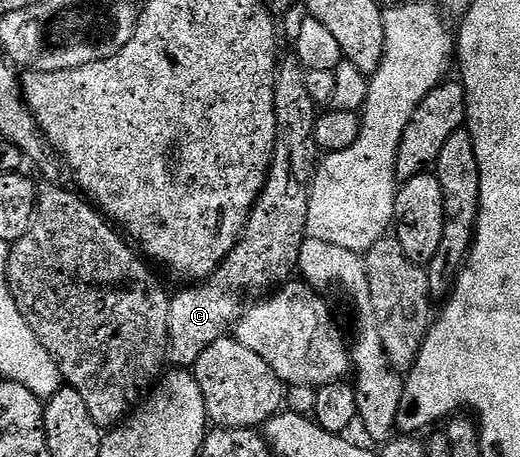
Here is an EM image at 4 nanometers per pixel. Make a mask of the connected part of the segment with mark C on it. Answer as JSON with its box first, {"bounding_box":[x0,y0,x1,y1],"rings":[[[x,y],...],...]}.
{"bounding_box":[167,55,317,370],"rings":[[[288,55],[284,61],[282,58],[275,75],[275,118],[277,135],[271,170],[239,242],[216,273],[194,287],[183,287],[187,289],[170,298],[167,361],[180,370],[190,370],[204,351],[244,316],[248,306],[286,286],[299,268],[301,247],[307,237],[311,179],[317,168],[317,106],[309,99],[304,70],[294,55]]]}

